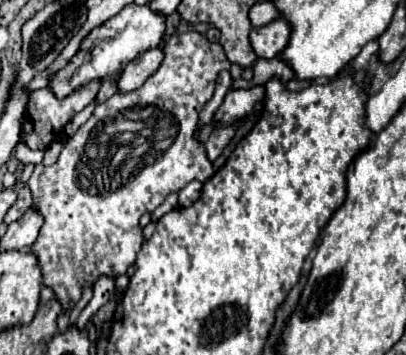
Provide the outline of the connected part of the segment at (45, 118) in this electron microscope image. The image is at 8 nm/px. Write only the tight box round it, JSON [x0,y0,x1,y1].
[22,82,102,150]

